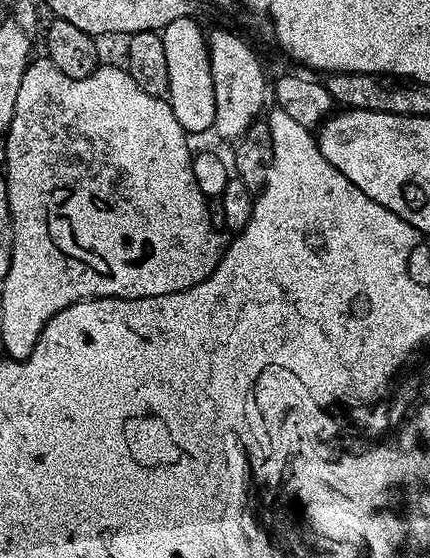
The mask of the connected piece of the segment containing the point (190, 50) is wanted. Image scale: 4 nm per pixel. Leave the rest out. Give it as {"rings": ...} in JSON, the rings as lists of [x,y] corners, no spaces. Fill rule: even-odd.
{"rings":[[[190,17],[169,23],[161,32],[165,49],[165,67],[169,69],[169,87],[165,97],[171,102],[171,110],[181,123],[184,133],[203,133],[213,125],[213,102],[211,100],[211,69],[207,66],[207,43],[199,34],[198,20]]]}

